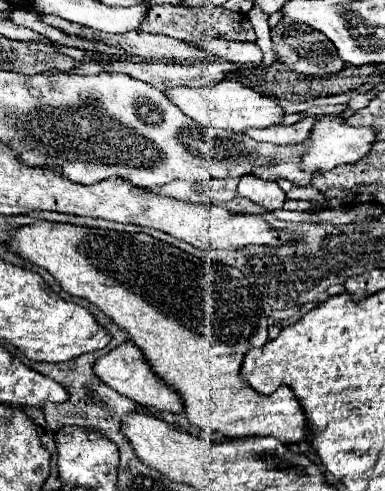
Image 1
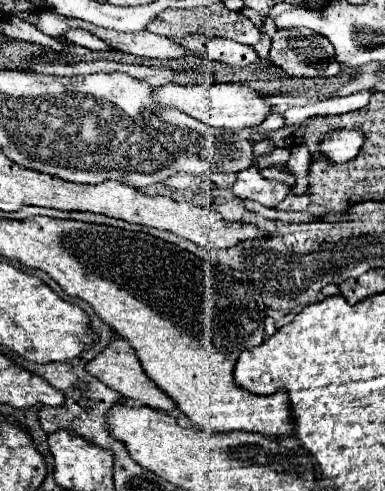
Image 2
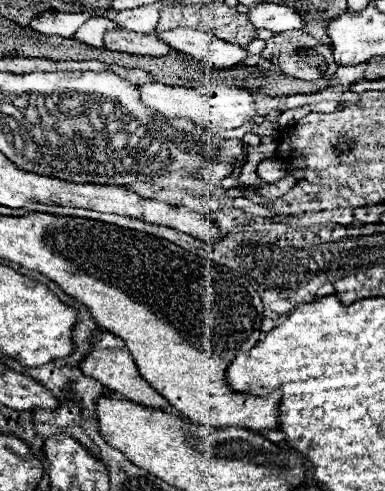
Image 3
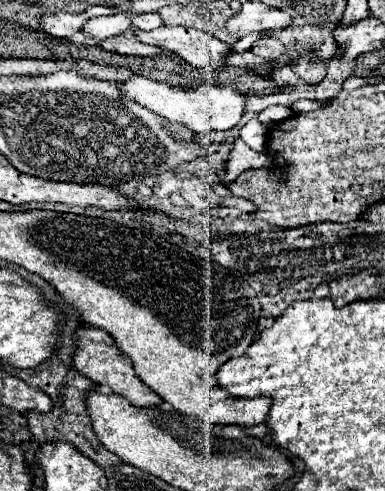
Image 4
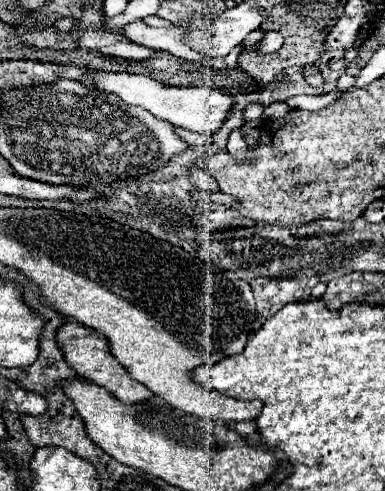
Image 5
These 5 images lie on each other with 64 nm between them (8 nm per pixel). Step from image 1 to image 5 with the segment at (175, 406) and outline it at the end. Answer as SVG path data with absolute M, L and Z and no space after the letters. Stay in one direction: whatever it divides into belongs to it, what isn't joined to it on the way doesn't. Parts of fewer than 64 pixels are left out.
M64 322L58 332L56 332L56 342L60 344L62 352L64 352L64 360L66 364L80 376L80 378L86 378L102 388L106 388L112 396L116 396L118 400L122 400L124 404L136 404L136 402L142 402L142 400L148 400L152 398L152 392L130 378L130 374L126 372L124 366L120 366L110 350L108 350L108 344L106 344L106 338L102 334L98 334L96 330L90 330L90 328L84 328L80 326L78 322Z

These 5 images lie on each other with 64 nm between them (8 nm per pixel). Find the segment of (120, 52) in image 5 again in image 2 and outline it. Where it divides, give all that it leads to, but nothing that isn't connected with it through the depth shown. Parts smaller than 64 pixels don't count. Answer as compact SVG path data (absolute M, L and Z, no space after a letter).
M96 28L96 34L114 50L128 52L134 56L142 58L158 58L158 60L170 60L184 56L186 50L180 48L172 38L152 34L148 30L136 32L136 34L124 34L116 30L106 30L106 28Z

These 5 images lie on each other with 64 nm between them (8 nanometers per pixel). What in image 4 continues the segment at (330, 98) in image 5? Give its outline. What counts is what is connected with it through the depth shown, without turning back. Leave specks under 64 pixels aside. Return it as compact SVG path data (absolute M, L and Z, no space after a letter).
M304 99L295 102L292 106L291 109L294 112L309 112L309 111L314 111L320 108L320 106L326 105L327 102L325 101L312 101L309 99Z

